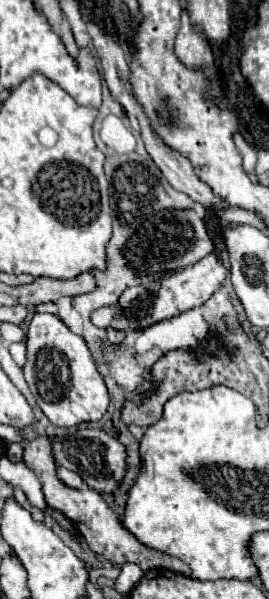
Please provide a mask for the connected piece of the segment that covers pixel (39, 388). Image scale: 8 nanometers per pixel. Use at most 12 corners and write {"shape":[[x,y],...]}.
{"shape":[[53,314],[23,372],[55,426],[97,422],[109,394],[87,342]]}

